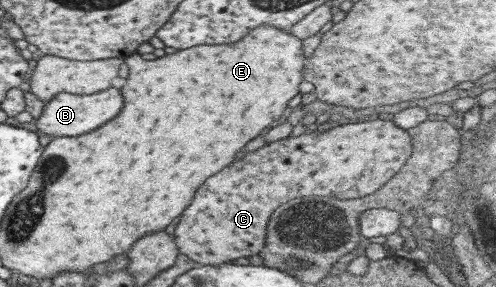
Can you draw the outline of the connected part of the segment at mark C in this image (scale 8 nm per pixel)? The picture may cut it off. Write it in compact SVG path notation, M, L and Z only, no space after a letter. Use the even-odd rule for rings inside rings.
M381 119L343 123L319 133L311 131L265 143L263 147L250 151L241 160L235 160L201 184L193 200L180 212L179 222L173 228L173 242L178 254L183 254L199 266L220 265L221 262L235 258L253 256L255 252L264 250L269 216L281 203L309 195L347 200L373 194L405 164L409 154L409 133L395 126L393 121Z

